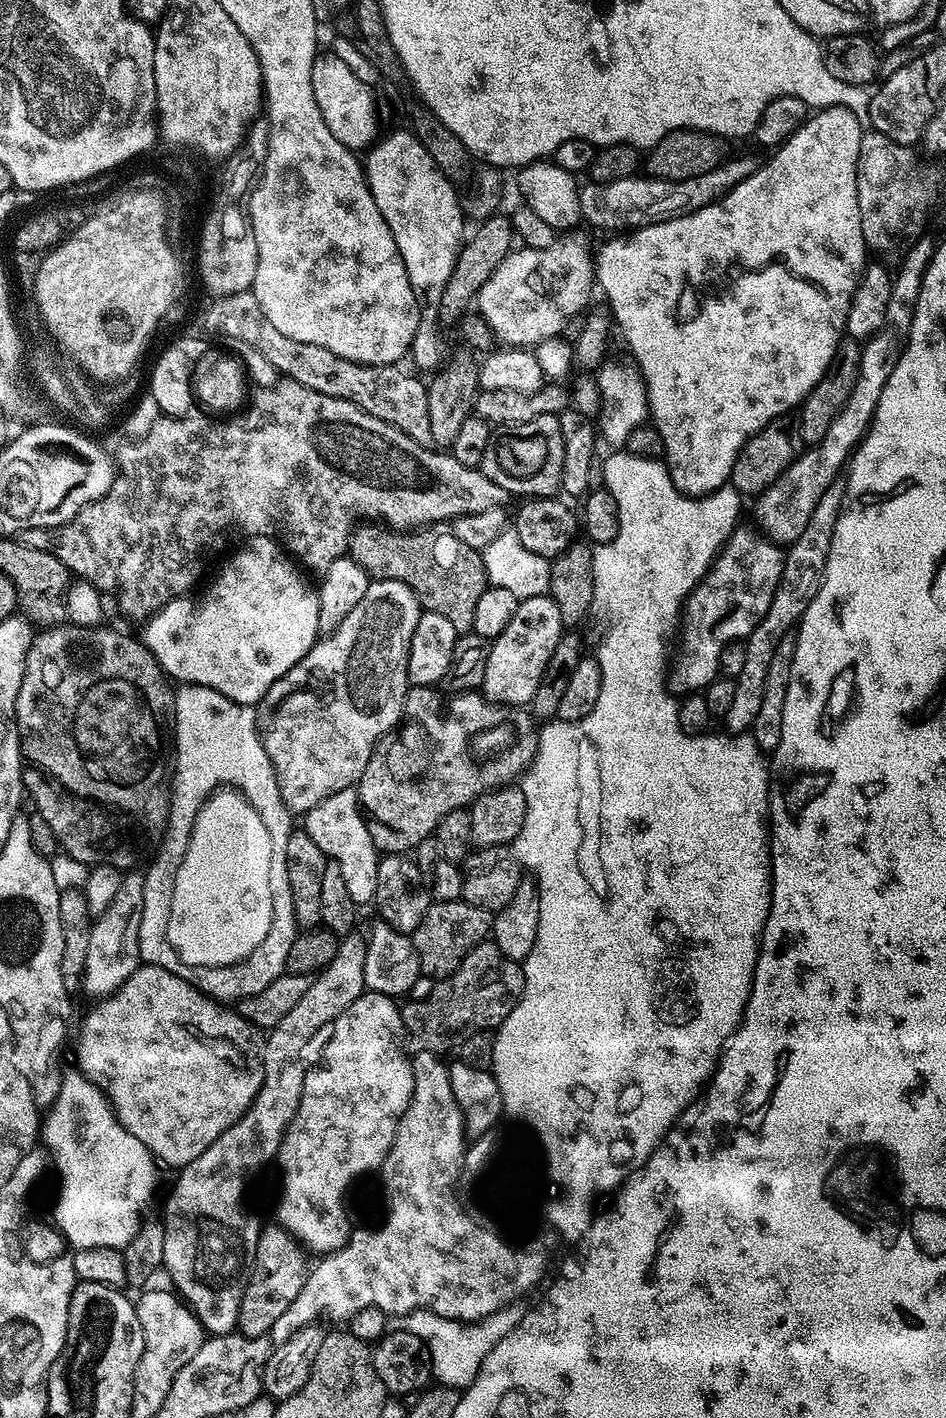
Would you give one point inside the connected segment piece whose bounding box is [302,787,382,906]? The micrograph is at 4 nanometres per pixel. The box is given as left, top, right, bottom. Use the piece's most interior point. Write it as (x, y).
(339, 827)

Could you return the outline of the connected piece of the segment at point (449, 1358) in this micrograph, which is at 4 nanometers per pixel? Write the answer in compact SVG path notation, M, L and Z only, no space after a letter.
M516 1301L502 1311L484 1316L474 1323L442 1318L432 1311L420 1309L404 1316L389 1315L385 1322L385 1331L408 1332L418 1337L428 1350L433 1379L441 1387L463 1390L476 1380L487 1354L510 1330L516 1328L518 1322L525 1317L527 1309L525 1301Z

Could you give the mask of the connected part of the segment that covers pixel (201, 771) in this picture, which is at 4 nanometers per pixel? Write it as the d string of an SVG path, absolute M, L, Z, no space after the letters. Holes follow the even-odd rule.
M189 684L181 687L174 696L174 771L170 776L168 825L164 831L164 841L156 849L154 859L147 865L148 872L143 873L142 918L156 920L156 924L152 924L152 928L144 924L144 936L139 938L139 952L143 963L166 969L185 980L192 978L190 976L194 974L193 969L183 964L173 947L164 942L168 938L168 927L160 924L160 920L170 922L168 892L174 894L174 878L188 849L192 827L200 808L221 786L231 786L242 793L250 806L258 810L258 818L262 818L265 826L268 825L268 800L274 800L274 816L282 824L278 828L282 832L282 838L288 838L286 824L294 824L294 820L280 793L272 756L266 750L261 729L258 727L257 709L250 704L235 704L230 698L209 688ZM152 904L156 904L156 912L164 912L164 916L148 916L148 908L152 908ZM158 937L162 942L154 945L152 953L148 953L149 938Z

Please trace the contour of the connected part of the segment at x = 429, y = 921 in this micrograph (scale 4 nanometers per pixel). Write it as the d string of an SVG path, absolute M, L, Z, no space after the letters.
M462 898L454 901L432 902L417 928L411 933L412 945L418 954L421 973L431 976L433 981L445 980L450 974L454 974L454 970L458 970L458 966L466 958L466 954L470 954L470 950L474 950L479 944L485 943L489 939L493 919L493 913L482 910L473 904L467 904Z

